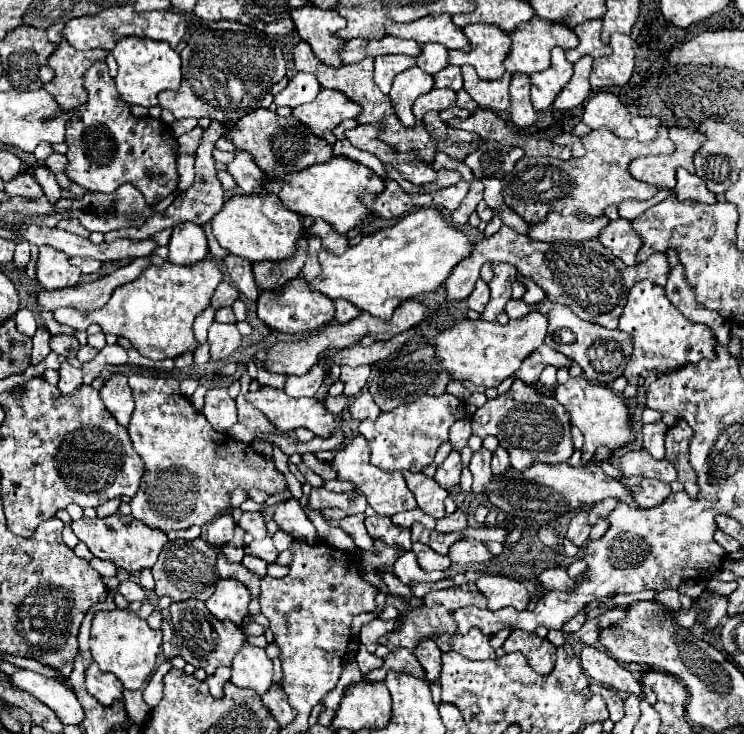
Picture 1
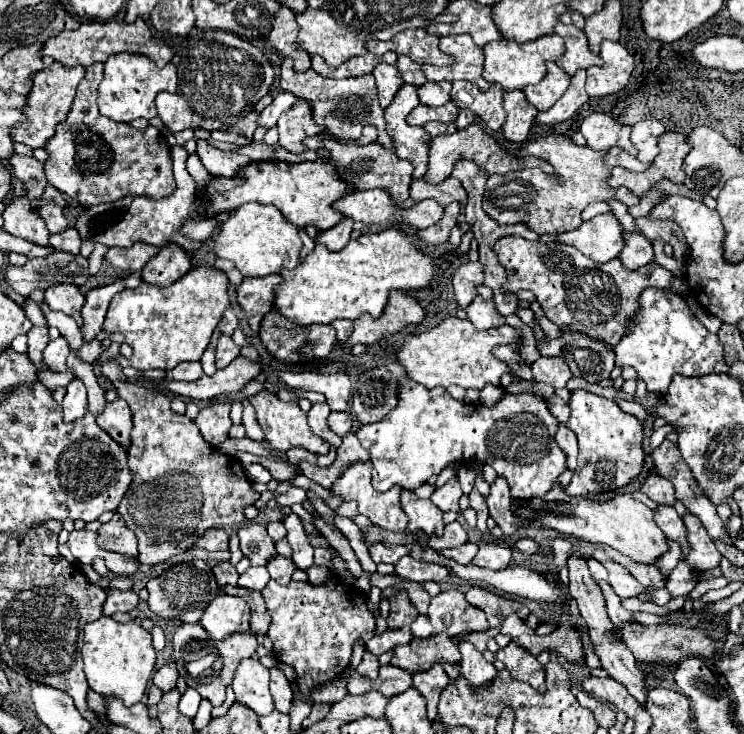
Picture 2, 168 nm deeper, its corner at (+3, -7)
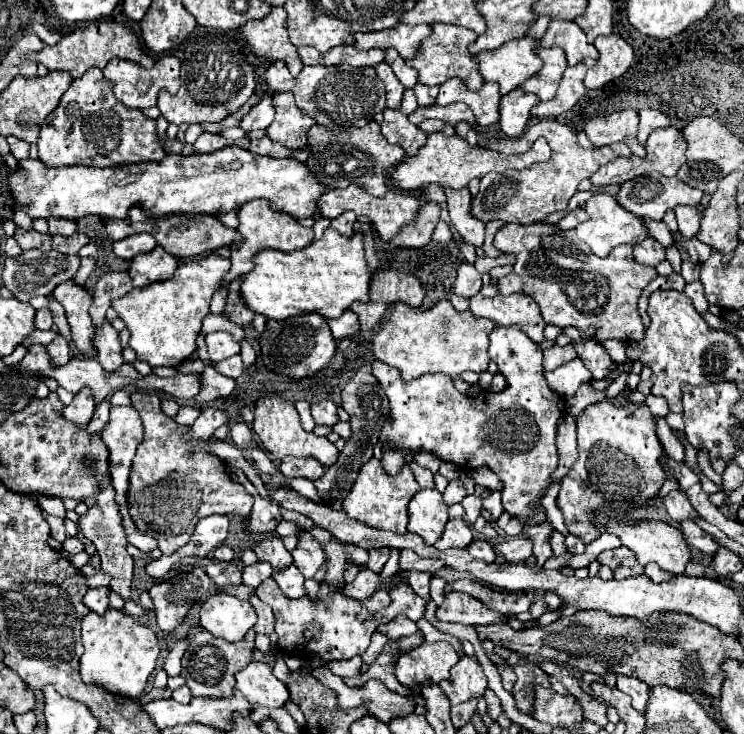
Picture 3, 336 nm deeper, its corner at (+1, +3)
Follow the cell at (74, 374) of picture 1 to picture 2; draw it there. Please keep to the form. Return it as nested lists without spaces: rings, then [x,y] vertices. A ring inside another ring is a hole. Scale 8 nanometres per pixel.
[[[74,378],[68,386],[66,386],[66,396],[62,400],[62,410],[64,410],[64,420],[76,420],[80,416],[84,416],[86,412],[86,388],[82,384],[82,380]]]

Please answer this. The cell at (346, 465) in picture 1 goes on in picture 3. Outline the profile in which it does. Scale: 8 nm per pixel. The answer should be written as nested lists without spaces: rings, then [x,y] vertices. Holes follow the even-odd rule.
[[[368,460],[358,474],[356,486],[352,486],[348,498],[344,500],[344,512],[348,514],[348,518],[354,518],[366,526],[372,526],[378,530],[390,530],[396,534],[406,534],[408,502],[414,498],[418,490],[420,486],[414,480],[408,464],[404,464],[396,476],[390,476],[382,468],[380,460]]]

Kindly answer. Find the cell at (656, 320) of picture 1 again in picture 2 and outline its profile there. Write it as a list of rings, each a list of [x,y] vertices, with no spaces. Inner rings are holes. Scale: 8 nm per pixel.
[[[646,288],[638,298],[640,310],[630,316],[628,332],[614,346],[616,366],[632,366],[648,386],[650,392],[664,394],[674,374],[704,376],[712,372],[728,372],[724,352],[716,338],[710,334],[690,312],[684,298],[672,290]]]

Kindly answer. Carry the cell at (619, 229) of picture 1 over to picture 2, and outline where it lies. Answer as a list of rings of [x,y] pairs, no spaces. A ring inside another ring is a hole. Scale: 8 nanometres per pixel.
[[[624,232],[624,248],[618,254],[620,262],[628,270],[638,270],[640,266],[654,260],[652,244],[640,232]]]

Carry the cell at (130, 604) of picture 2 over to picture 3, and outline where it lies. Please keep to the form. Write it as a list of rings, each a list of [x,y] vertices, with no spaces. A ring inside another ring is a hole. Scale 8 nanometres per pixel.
[[[106,586],[88,590],[84,596],[84,604],[96,614],[104,614],[108,610],[108,590],[110,588],[106,588]]]

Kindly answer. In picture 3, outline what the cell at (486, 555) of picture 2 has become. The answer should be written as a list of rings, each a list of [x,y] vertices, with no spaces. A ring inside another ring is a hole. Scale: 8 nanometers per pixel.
[[[522,536],[508,538],[506,542],[496,546],[496,554],[504,556],[506,562],[512,562],[512,564],[526,562],[532,556],[532,542],[528,538],[522,538]]]

